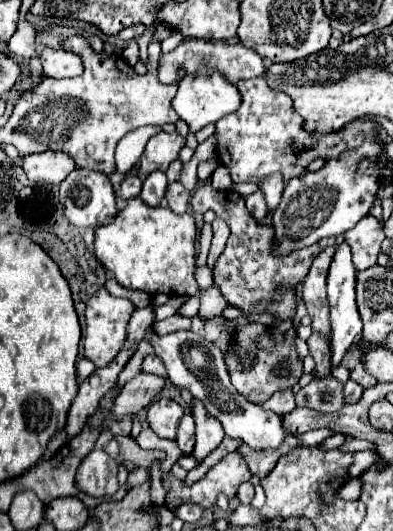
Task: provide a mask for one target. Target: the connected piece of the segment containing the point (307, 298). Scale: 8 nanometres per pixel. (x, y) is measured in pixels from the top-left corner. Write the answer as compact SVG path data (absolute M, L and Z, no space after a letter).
M327 247L321 251L311 265L311 271L303 283L303 301L307 313L313 319L313 331L319 335L329 335L329 305L325 295L325 279L329 271L329 263L333 261L335 247Z

